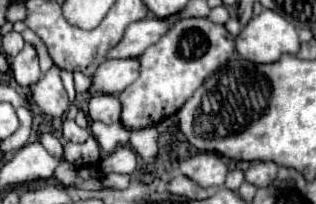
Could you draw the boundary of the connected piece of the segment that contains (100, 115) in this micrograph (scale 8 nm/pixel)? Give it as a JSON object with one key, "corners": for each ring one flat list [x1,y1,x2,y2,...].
{"corners":[[96,93,92,95,90,105,88,105,88,117,92,121,118,123,120,111,122,111,122,103,118,101,118,95,114,93]]}

